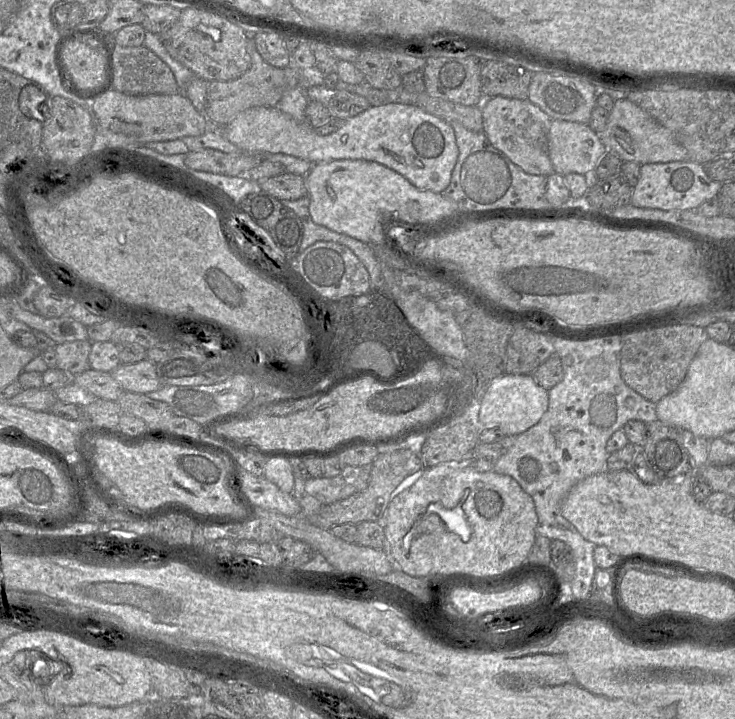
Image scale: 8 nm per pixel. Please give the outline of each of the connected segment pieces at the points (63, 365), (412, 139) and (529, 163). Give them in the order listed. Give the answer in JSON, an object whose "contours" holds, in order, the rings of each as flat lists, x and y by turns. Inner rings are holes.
{"contours":[[[89,339,56,344,57,368,71,376,91,369,89,364,91,345]],[[398,103,371,106,328,135,317,134,307,121,298,122,277,106,255,106,225,125,225,137,248,154,284,153,312,164,340,159,374,161,399,173,416,188,435,193,448,187,459,154,448,122,417,106]],[[503,96,486,98,481,104,483,132,490,143,527,174,549,176,554,173,548,155,548,132,552,119,528,99]]]}

